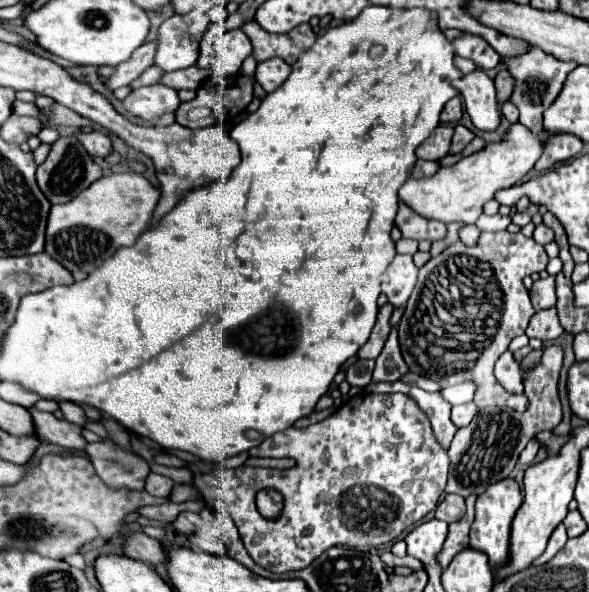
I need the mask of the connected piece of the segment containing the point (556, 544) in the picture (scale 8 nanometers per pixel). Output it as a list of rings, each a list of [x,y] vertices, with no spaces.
[[[560,524],[560,526],[552,532],[552,536],[550,536],[550,540],[548,540],[548,546],[546,546],[544,554],[538,556],[538,558],[532,562],[532,566],[542,566],[542,564],[546,564],[548,560],[552,560],[554,554],[564,546],[566,538],[568,538],[568,536],[566,536],[566,528],[564,528],[564,524]]]

